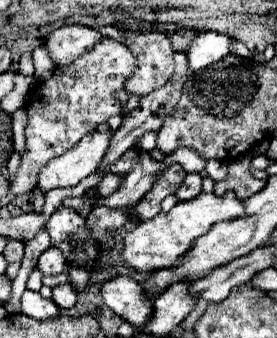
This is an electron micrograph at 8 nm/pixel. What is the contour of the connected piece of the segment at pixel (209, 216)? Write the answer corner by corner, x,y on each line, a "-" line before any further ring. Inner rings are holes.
228,190
222,196
216,194
198,194
194,200
178,202
170,212
160,212
148,222
140,222
134,230
130,230
124,238
124,250
122,256
128,266
148,272
148,270
162,270
176,266
182,256
192,248
194,240
204,236
216,222
222,220
234,220
246,216
244,204
236,198
232,190

